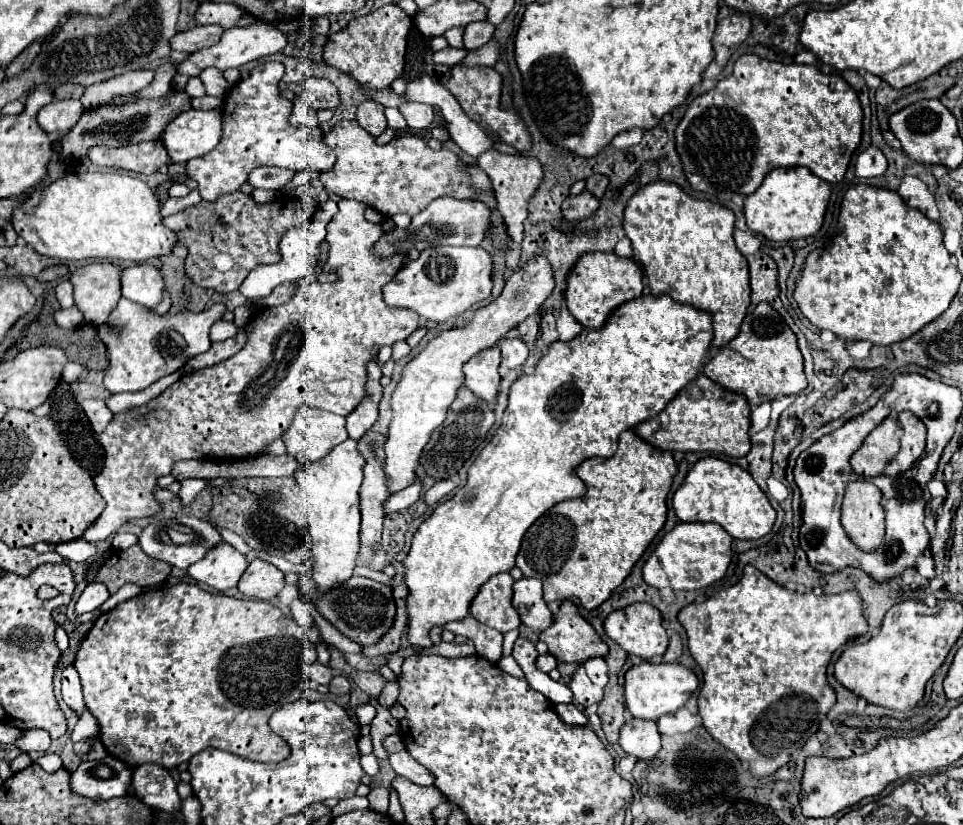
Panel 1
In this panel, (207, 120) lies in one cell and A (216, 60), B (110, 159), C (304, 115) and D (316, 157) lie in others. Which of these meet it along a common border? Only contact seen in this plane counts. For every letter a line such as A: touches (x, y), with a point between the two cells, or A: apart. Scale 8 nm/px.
A: apart
B: touches (165, 150)
C: apart
D: touches (216, 145)

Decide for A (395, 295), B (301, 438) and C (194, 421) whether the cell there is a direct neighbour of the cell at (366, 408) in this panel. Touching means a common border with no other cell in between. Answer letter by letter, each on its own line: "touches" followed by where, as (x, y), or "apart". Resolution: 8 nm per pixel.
A: apart
B: touches (346, 427)
C: touches (364, 389)

